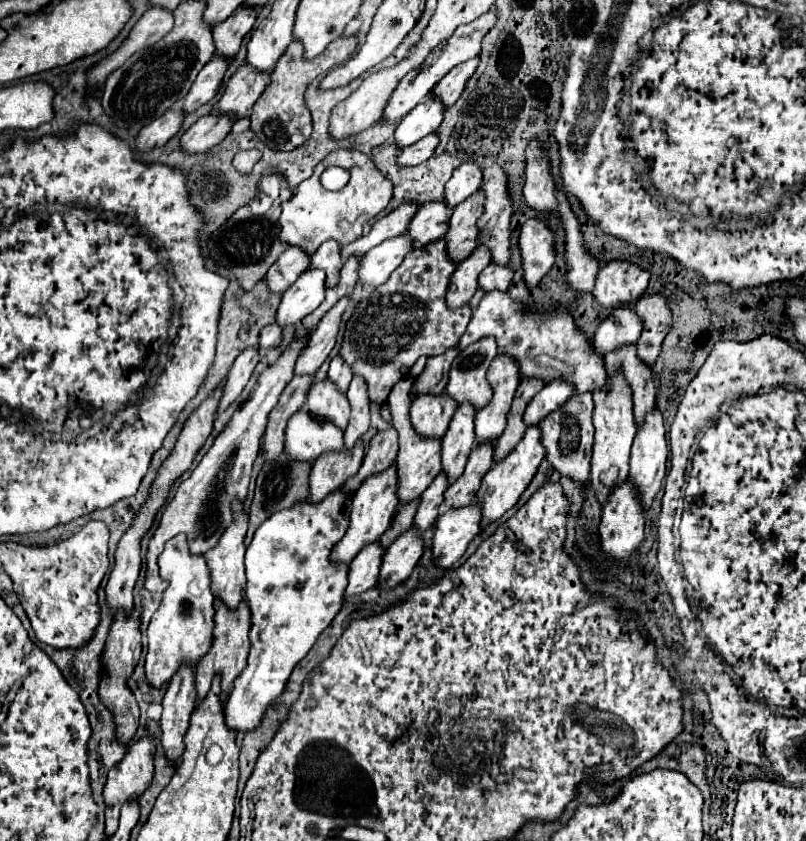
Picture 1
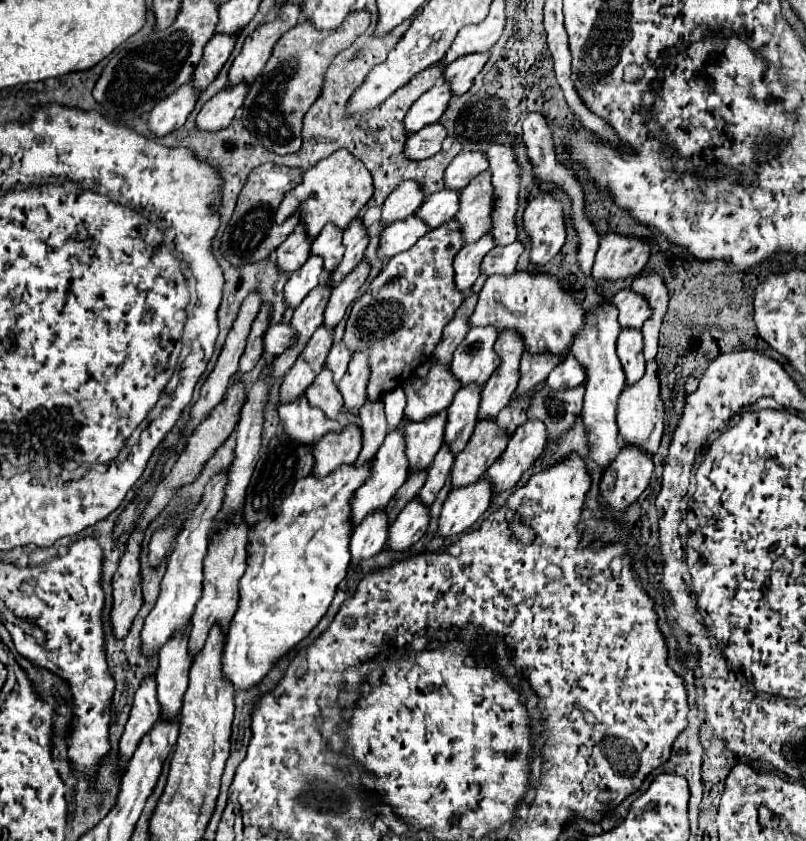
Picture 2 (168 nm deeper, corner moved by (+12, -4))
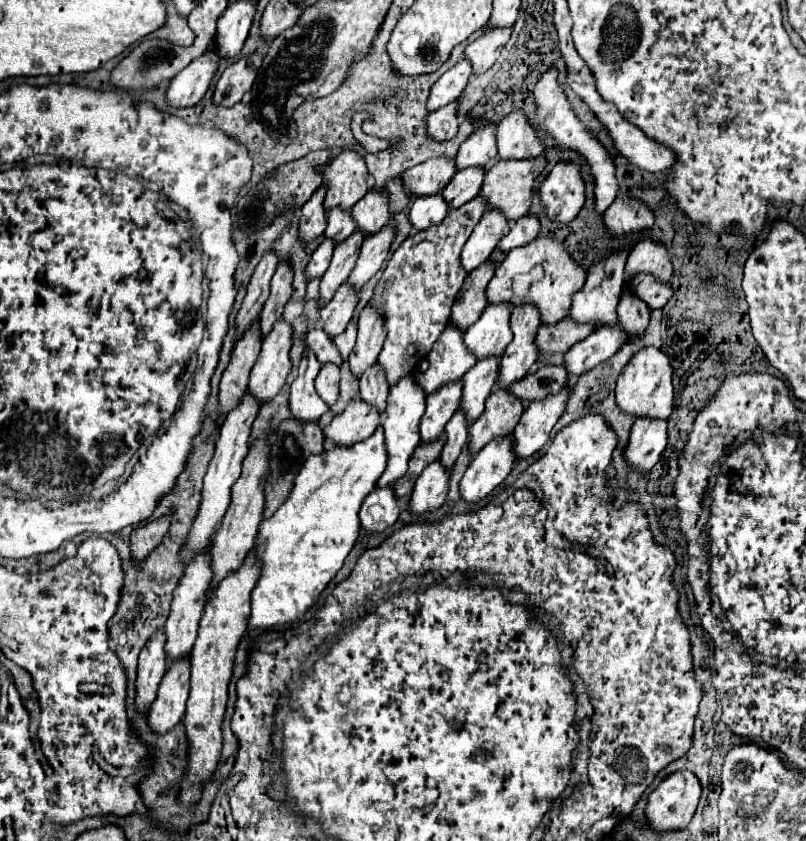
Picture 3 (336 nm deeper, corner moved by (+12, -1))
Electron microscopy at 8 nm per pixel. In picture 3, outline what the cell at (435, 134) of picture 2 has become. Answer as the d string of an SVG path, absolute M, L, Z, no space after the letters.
M456 100L452 104L442 106L436 112L432 112L428 116L428 134L438 142L454 138L456 132L458 132L456 114L458 114L458 102Z

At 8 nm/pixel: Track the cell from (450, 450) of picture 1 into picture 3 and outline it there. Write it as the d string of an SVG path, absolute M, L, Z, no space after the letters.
M498 358L478 360L462 378L464 392L460 408L466 412L468 422L472 424L484 412L484 402L494 388L498 378Z

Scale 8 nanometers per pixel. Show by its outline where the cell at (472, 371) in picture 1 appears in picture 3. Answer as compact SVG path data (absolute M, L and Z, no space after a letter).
M500 302L498 306L486 306L478 322L474 322L464 332L464 342L470 352L476 354L476 358L486 356L500 356L502 350L510 344L510 312L512 306L506 306L506 302Z

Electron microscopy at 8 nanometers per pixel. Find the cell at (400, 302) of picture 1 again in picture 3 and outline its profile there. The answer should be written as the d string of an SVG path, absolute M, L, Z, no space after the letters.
M476 196L460 208L450 210L444 222L408 236L392 254L372 298L374 306L382 308L388 328L384 350L380 352L380 364L386 370L390 386L410 370L418 368L418 364L430 354L432 344L444 332L452 314L452 304L468 274L460 264L462 246L486 208L486 198Z

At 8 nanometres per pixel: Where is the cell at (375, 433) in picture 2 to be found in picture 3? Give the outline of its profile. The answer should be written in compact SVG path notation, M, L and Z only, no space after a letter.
M374 362L374 366L370 366L370 370L360 376L360 398L376 406L380 412L386 408L388 388L390 386L386 382L386 374L382 374L382 366L378 366L378 362Z

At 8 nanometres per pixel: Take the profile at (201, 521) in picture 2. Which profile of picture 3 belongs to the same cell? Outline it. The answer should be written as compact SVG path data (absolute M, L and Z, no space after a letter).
M246 390L246 394L240 398L238 406L228 412L228 416L224 418L222 426L220 426L220 436L216 440L216 452L208 464L208 472L204 476L204 490L202 490L202 504L200 504L200 512L194 520L194 526L190 530L190 538L186 540L180 556L184 560L184 564L188 564L194 554L198 554L212 538L212 534L216 532L228 504L230 504L230 488L232 484L238 480L240 470L242 470L242 460L248 454L248 440L250 440L250 432L252 432L252 422L256 420L260 410L260 402L254 400L254 396L250 394L250 390Z

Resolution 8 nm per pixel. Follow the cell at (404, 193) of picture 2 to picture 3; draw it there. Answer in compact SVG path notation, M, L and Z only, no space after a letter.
M430 158L422 162L422 166L414 166L404 172L404 186L408 192L416 192L418 196L438 194L456 174L456 164L450 158Z

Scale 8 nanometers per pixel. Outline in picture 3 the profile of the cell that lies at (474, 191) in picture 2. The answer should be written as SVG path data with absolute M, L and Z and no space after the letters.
M530 158L530 160L498 160L490 170L486 170L486 178L482 184L480 194L490 202L490 206L496 206L502 210L502 214L508 220L518 220L524 214L528 214L532 204L532 186L534 180L544 172L546 158Z

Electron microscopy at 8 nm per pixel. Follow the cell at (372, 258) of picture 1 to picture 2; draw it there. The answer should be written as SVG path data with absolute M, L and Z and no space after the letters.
M410 215L404 221L396 221L394 225L388 225L384 229L376 253L382 261L386 261L410 249L426 231L428 231L428 225L422 225L422 221L416 215Z

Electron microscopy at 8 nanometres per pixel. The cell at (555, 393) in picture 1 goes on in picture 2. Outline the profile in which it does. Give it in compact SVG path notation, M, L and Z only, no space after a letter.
M568 355L548 375L544 387L554 389L554 391L562 391L562 389L574 389L574 387L578 387L582 383L584 383L584 371L582 371L582 367L580 367L580 363L572 355Z

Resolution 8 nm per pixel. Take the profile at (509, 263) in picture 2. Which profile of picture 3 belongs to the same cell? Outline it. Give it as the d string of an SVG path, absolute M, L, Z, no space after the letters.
M522 216L520 220L516 220L512 224L512 230L498 242L498 250L500 252L510 252L516 246L524 246L528 242L532 242L540 232L540 220L536 216Z

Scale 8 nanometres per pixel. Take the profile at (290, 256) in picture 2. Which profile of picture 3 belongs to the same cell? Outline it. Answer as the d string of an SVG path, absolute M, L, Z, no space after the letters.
M320 186L310 200L302 206L302 218L300 218L300 238L304 242L312 242L326 230L326 210L322 206L326 196L326 186Z

